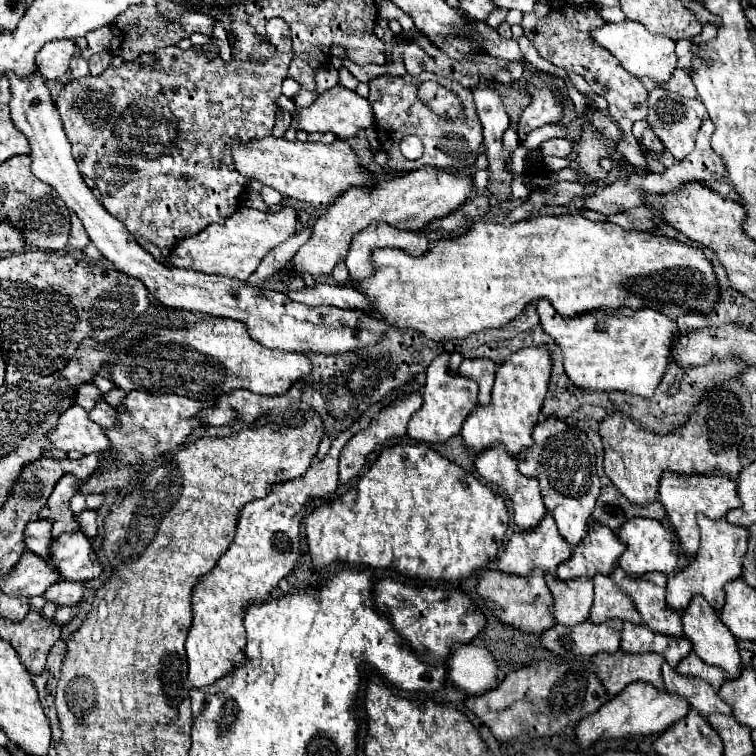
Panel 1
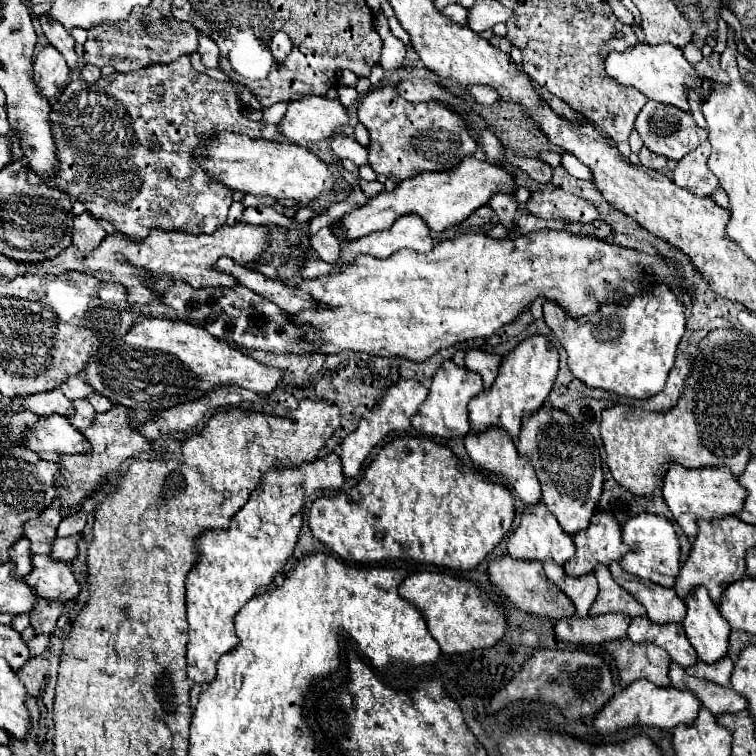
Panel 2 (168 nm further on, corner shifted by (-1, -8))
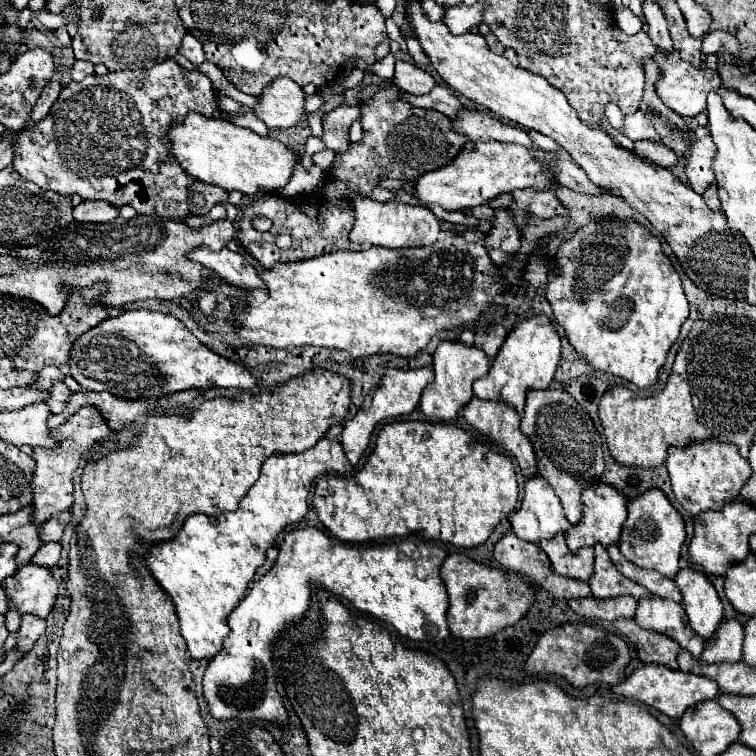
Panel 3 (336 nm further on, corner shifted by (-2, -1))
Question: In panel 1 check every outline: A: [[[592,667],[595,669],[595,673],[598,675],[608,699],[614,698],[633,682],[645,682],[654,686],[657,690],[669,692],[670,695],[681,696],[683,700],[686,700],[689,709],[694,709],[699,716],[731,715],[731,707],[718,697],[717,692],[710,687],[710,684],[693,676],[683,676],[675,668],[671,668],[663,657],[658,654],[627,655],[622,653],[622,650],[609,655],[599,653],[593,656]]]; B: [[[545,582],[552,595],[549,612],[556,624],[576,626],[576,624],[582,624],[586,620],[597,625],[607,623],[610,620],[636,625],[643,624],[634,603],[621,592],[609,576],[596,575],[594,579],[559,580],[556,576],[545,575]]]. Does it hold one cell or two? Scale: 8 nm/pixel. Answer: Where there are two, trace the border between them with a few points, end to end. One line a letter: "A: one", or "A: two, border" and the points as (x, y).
A: two, border (664, 661), (660, 667), (660, 675), (665, 690)
B: two, border (593, 579), (593, 596), (588, 613), (589, 619)

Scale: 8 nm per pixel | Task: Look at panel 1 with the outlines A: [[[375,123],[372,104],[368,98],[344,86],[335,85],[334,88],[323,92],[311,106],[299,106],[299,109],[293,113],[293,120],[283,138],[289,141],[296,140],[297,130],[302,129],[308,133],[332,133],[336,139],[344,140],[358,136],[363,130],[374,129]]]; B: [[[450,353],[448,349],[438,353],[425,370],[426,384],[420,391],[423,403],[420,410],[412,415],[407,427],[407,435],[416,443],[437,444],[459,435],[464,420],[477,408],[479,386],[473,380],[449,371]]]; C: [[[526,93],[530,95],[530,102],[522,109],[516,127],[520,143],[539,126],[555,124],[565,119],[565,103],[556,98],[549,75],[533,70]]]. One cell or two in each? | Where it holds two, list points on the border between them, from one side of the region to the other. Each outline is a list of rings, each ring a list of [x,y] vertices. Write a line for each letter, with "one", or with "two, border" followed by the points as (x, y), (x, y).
A: one
B: one
C: one

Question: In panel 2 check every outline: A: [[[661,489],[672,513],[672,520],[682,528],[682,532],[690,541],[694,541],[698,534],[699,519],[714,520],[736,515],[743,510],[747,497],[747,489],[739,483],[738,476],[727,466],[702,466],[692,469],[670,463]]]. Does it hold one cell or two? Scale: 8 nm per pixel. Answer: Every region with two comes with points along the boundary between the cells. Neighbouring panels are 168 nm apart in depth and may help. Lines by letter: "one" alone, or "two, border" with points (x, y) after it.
A: one

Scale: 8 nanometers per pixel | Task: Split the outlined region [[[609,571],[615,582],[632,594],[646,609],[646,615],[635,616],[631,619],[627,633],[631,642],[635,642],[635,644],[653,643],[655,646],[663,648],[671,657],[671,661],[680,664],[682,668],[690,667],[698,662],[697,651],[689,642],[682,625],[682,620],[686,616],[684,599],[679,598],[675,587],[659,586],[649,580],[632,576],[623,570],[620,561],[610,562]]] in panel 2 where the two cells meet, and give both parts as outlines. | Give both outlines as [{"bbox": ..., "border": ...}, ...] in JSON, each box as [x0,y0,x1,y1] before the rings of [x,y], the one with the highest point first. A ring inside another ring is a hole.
[{"bbox":[609,561,686,623],"border":[[[620,561],[609,564],[609,571],[615,582],[632,594],[646,609],[651,623],[682,623],[686,616],[684,599],[679,598],[675,587],[659,586],[649,580],[632,576],[623,570]]]},{"bbox":[627,615,698,668],"border":[[[646,615],[631,619],[627,637],[635,644],[653,643],[663,648],[671,657],[671,661],[687,668],[698,662],[695,648],[689,642],[682,623],[651,623]]]}]

